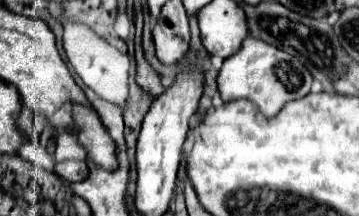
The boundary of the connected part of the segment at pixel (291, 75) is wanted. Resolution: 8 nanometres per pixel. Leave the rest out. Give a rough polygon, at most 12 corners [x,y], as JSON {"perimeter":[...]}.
{"perimeter":[[260,39],[224,59],[224,103],[248,99],[268,119],[308,95],[312,75]]}

